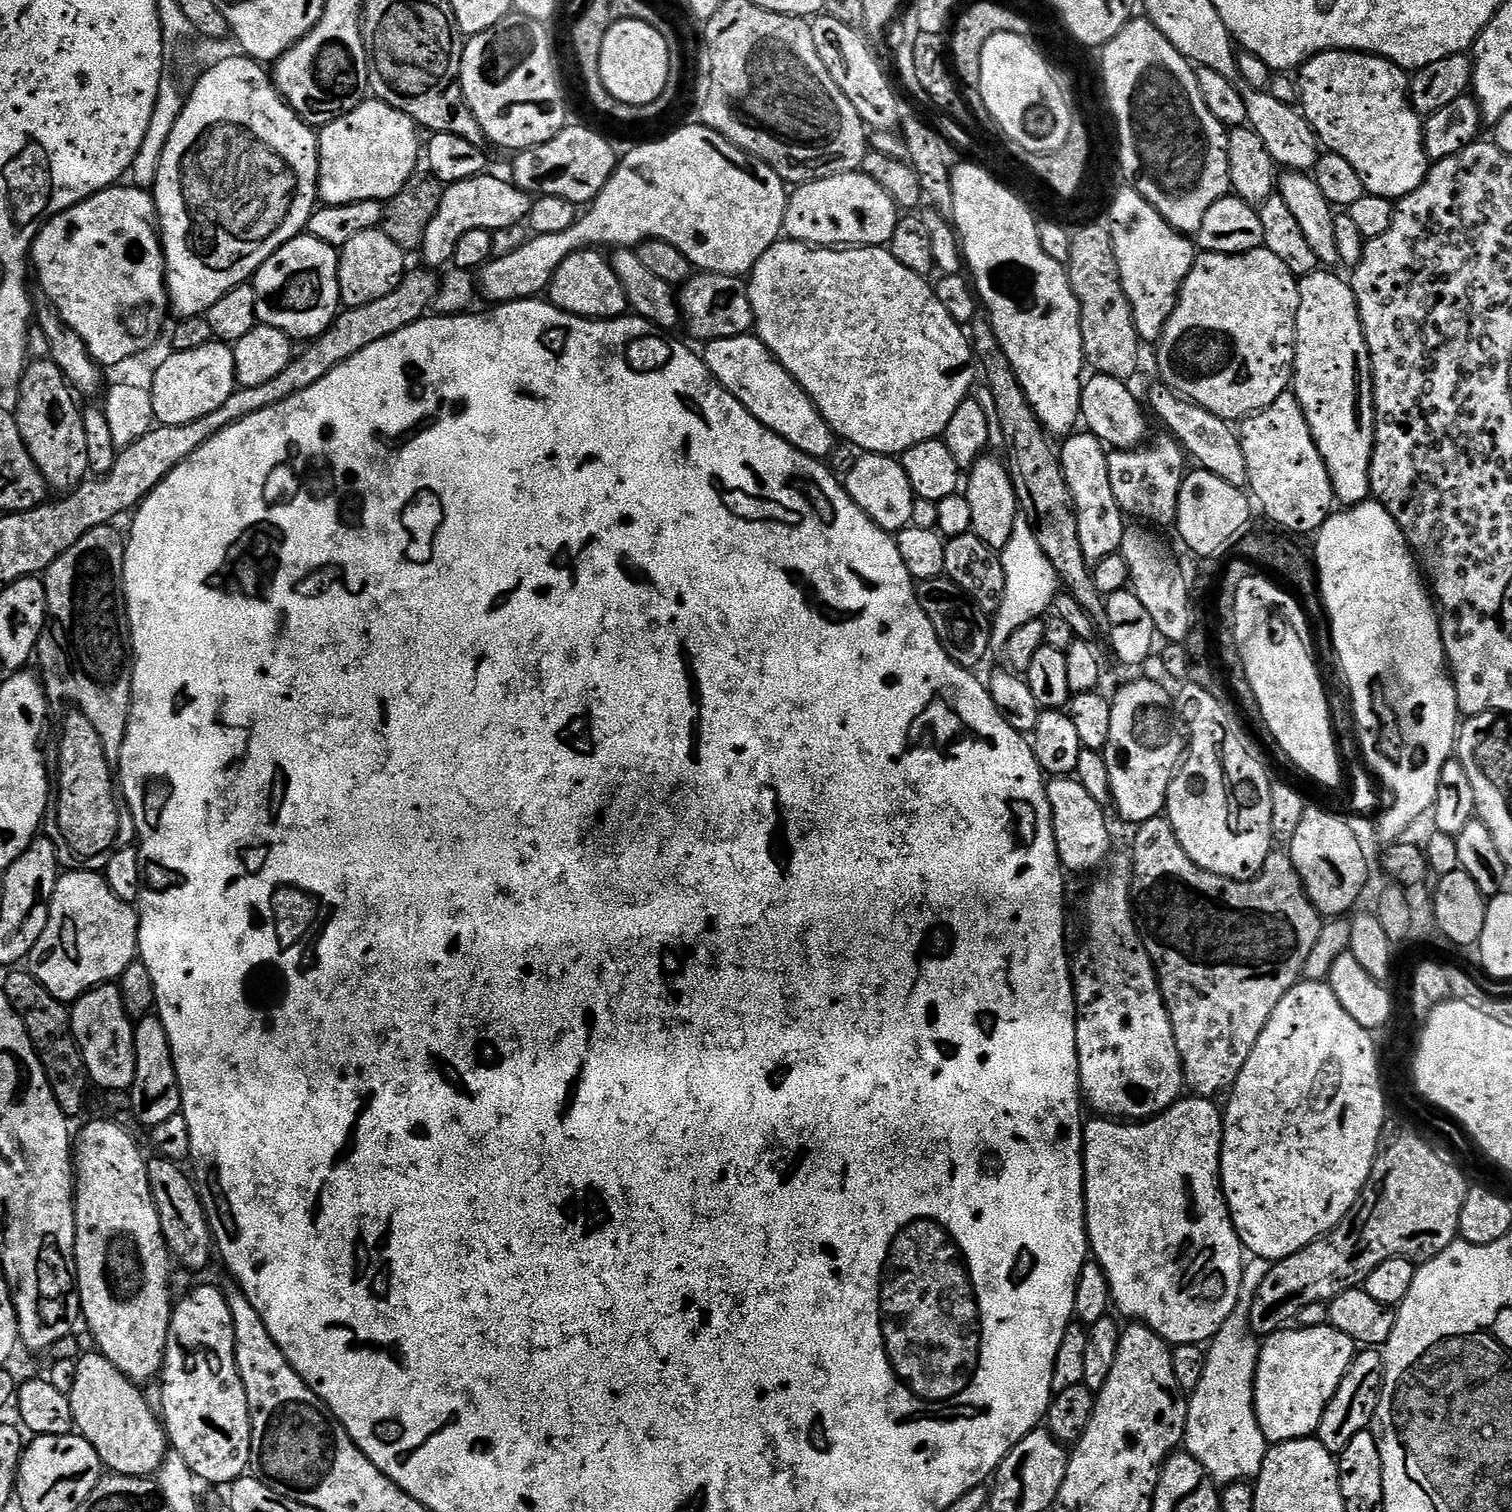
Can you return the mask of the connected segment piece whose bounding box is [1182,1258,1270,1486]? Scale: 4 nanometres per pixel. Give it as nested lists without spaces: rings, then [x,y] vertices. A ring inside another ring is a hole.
[[[1259,1258],[1249,1259],[1245,1263],[1244,1277],[1240,1287],[1240,1303],[1230,1314],[1230,1318],[1226,1319],[1216,1336],[1211,1339],[1210,1347],[1212,1349],[1209,1347],[1204,1357],[1206,1370],[1202,1370],[1202,1382],[1198,1382],[1195,1392],[1191,1393],[1188,1400],[1188,1417],[1182,1441],[1183,1447],[1198,1462],[1202,1462],[1206,1474],[1212,1477],[1212,1481],[1218,1486],[1255,1481],[1262,1470],[1262,1462],[1270,1447],[1256,1417],[1256,1399],[1254,1398],[1256,1367],[1260,1361],[1260,1344],[1248,1326],[1248,1307],[1254,1302],[1254,1294],[1258,1290],[1258,1286],[1262,1286],[1262,1278],[1266,1278],[1269,1267],[1269,1261]]]

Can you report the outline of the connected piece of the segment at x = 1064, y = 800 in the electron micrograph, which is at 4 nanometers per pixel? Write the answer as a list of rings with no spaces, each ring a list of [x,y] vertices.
[[[1052,778],[1047,781],[1047,785],[1060,863],[1069,873],[1095,873],[1112,848],[1112,832],[1104,817],[1105,805],[1090,798],[1090,790],[1086,790],[1086,786],[1082,786],[1075,778]]]

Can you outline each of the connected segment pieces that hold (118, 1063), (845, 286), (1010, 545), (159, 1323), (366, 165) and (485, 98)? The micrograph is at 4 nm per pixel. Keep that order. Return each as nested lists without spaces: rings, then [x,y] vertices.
[[[115,983],[101,984],[91,992],[85,992],[70,1008],[72,1014],[72,1033],[80,1047],[84,1064],[88,1068],[88,1079],[100,1088],[109,1088],[112,1092],[131,1089],[134,1082],[136,1059],[134,1058],[134,1038],[132,1037],[133,1021],[130,1019],[120,997],[120,989]]]
[[[781,238],[768,247],[762,258],[758,258],[746,283],[750,294],[750,306],[756,319],[755,335],[768,347],[770,354],[774,354],[778,362],[782,362],[782,366],[794,378],[794,382],[798,382],[798,386],[806,390],[806,394],[812,399],[822,418],[826,418],[837,437],[841,441],[849,440],[854,447],[860,448],[856,450],[861,453],[873,452],[899,457],[906,450],[910,450],[910,446],[918,446],[918,442],[943,437],[946,426],[950,426],[950,418],[954,418],[954,410],[958,410],[958,406],[962,406],[962,402],[969,399],[977,383],[978,368],[974,363],[973,341],[969,333],[961,324],[954,322],[954,318],[950,318],[950,313],[942,307],[942,302],[938,302],[935,287],[925,277],[914,274],[914,270],[906,270],[906,266],[902,266],[902,262],[898,262],[898,258],[894,258],[894,254],[887,247],[813,246],[802,244],[798,240]]]
[[[1023,513],[1016,516],[1010,540],[1001,549],[999,558],[1006,573],[1006,588],[991,621],[991,649],[996,652],[1003,651],[1010,635],[1019,627],[1041,619],[1053,607],[1060,590],[1059,576],[1038,545],[1029,519]]]
[[[92,1120],[81,1132],[74,1136],[74,1203],[76,1206],[76,1287],[80,1289],[80,1311],[83,1323],[88,1323],[92,1336],[96,1339],[95,1347],[101,1356],[108,1359],[115,1368],[122,1370],[126,1378],[130,1378],[136,1384],[147,1385],[147,1380],[155,1381],[159,1377],[160,1369],[164,1366],[164,1351],[168,1341],[168,1331],[172,1321],[174,1307],[174,1295],[172,1296],[172,1268],[174,1269],[174,1257],[168,1250],[168,1243],[164,1241],[160,1215],[156,1209],[156,1203],[150,1190],[150,1178],[148,1177],[148,1160],[140,1149],[140,1144],[120,1124],[112,1120]]]
[[[375,98],[365,99],[354,110],[342,114],[334,122],[319,129],[320,142],[320,187],[318,196],[324,204],[349,204],[363,200],[391,200],[402,186],[417,171],[422,160],[422,136],[418,125],[406,114],[394,110],[386,102]]]
[[[509,14],[465,43],[460,63],[464,101],[480,123],[481,133],[500,148],[523,150],[550,142],[569,119],[560,76],[556,73],[552,36],[544,28],[547,27],[539,20]]]

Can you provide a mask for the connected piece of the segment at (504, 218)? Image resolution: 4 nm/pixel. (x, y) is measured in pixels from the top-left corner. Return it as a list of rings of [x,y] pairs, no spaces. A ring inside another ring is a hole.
[[[481,174],[445,187],[438,214],[430,218],[430,226],[426,226],[426,234],[418,249],[419,255],[424,255],[423,263],[429,269],[440,270],[452,264],[454,246],[458,246],[458,238],[462,238],[462,234],[470,230],[495,230],[524,224],[529,219],[533,197],[507,179],[499,180],[496,176],[488,175]]]

